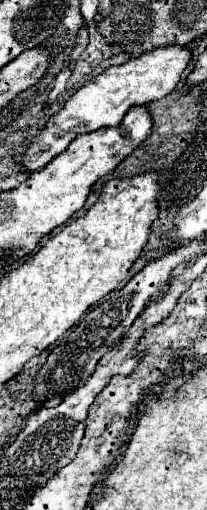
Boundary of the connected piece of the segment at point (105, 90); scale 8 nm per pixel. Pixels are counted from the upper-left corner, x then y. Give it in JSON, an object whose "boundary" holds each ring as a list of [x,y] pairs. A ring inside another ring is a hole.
{"boundary":[[[165,45],[157,47],[153,51],[147,51],[135,59],[129,59],[123,65],[109,67],[101,75],[97,75],[93,81],[83,85],[73,97],[63,105],[63,109],[49,119],[45,129],[33,139],[31,147],[27,149],[25,157],[19,157],[23,161],[23,167],[27,171],[39,171],[45,167],[53,157],[57,157],[61,151],[67,149],[67,145],[81,133],[91,133],[101,127],[115,127],[121,123],[123,115],[133,105],[145,105],[149,101],[161,99],[169,95],[181,81],[181,75],[191,61],[191,49],[183,45]]]}

